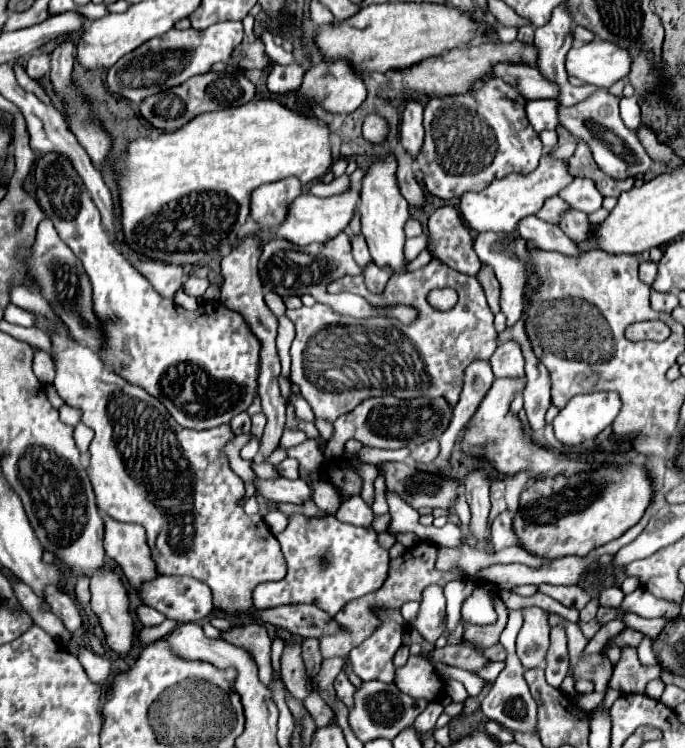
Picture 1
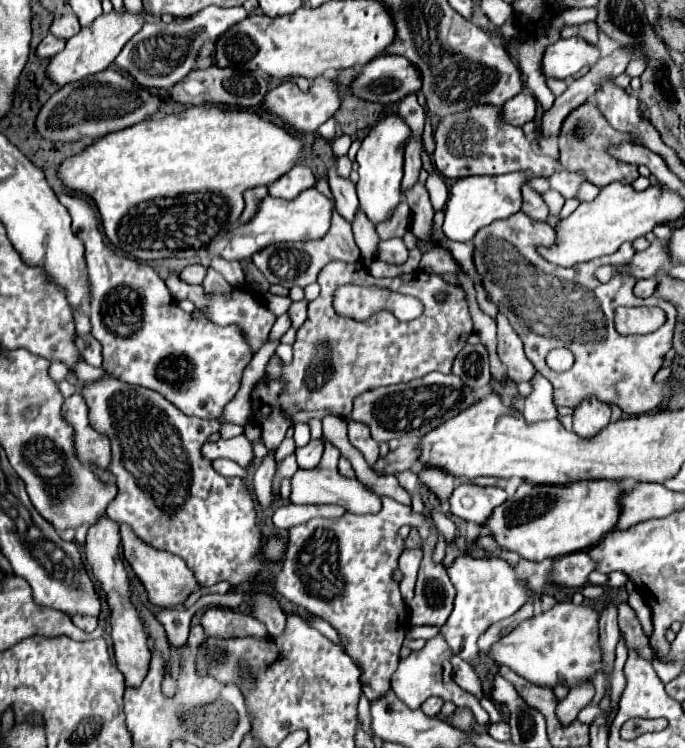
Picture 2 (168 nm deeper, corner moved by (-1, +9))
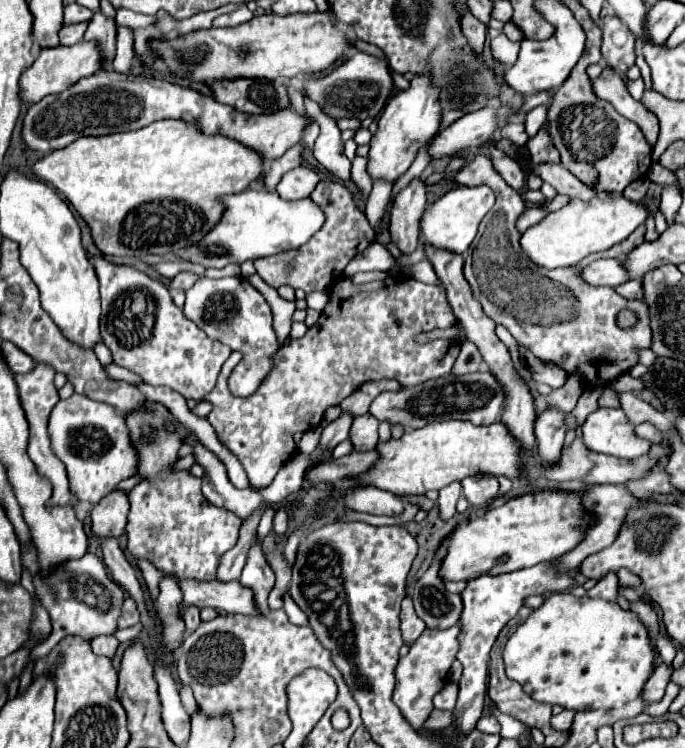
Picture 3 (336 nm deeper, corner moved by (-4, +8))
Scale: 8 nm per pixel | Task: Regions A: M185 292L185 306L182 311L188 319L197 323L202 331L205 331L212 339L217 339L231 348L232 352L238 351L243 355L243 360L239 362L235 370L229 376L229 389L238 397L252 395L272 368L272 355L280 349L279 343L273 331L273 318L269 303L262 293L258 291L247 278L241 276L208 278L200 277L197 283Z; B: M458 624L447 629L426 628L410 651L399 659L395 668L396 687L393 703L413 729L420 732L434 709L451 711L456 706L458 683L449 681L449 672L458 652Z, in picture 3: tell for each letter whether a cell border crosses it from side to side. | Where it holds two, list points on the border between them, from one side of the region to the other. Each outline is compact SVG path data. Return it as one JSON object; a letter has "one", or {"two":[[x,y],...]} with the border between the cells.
{"A":"one","B":{"two":[[449,681],[432,699],[434,708]]}}

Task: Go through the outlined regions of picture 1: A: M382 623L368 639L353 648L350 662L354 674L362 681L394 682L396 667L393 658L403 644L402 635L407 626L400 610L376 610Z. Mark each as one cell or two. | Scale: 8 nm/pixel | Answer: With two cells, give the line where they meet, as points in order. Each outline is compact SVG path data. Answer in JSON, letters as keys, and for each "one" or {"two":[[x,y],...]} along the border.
{"A":"one"}

